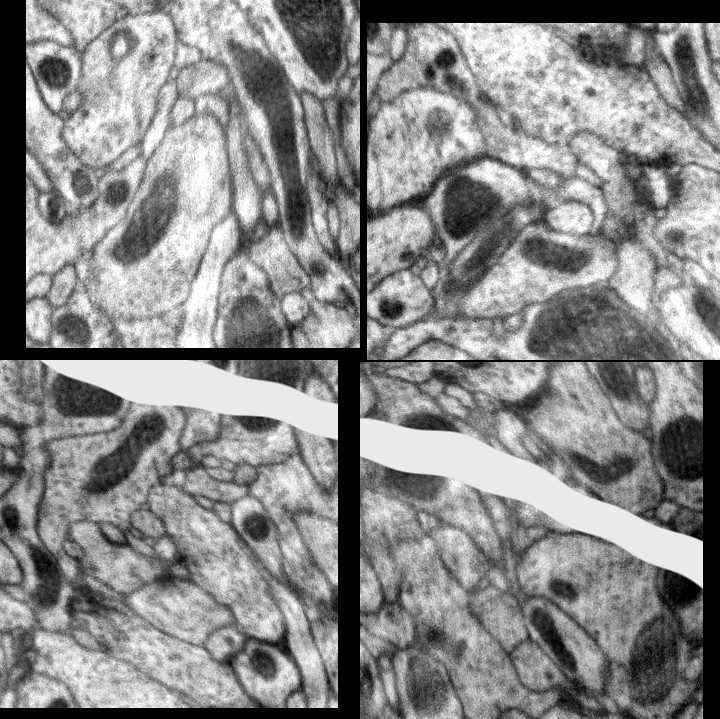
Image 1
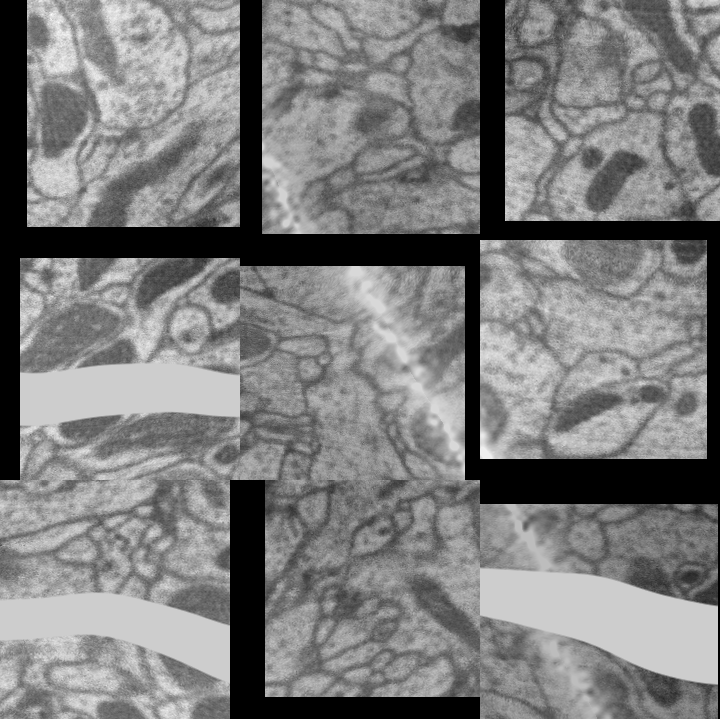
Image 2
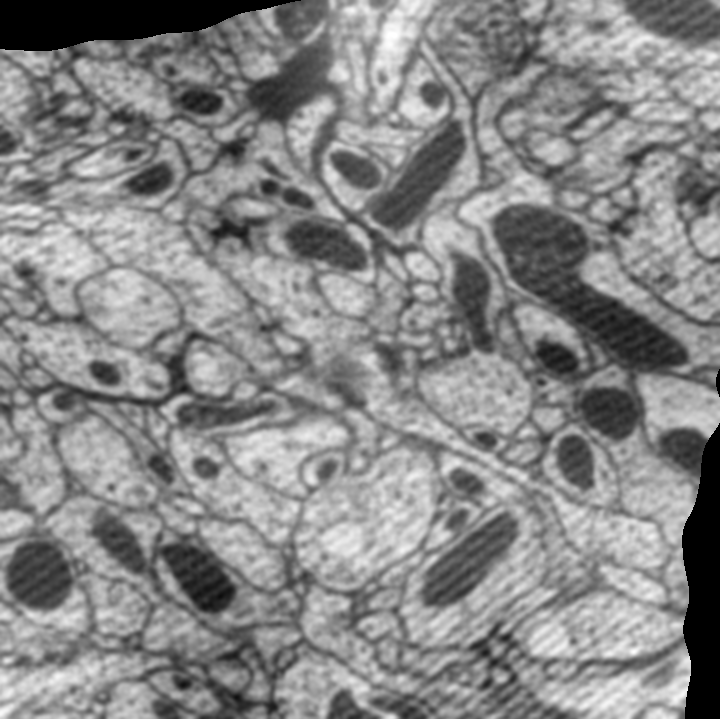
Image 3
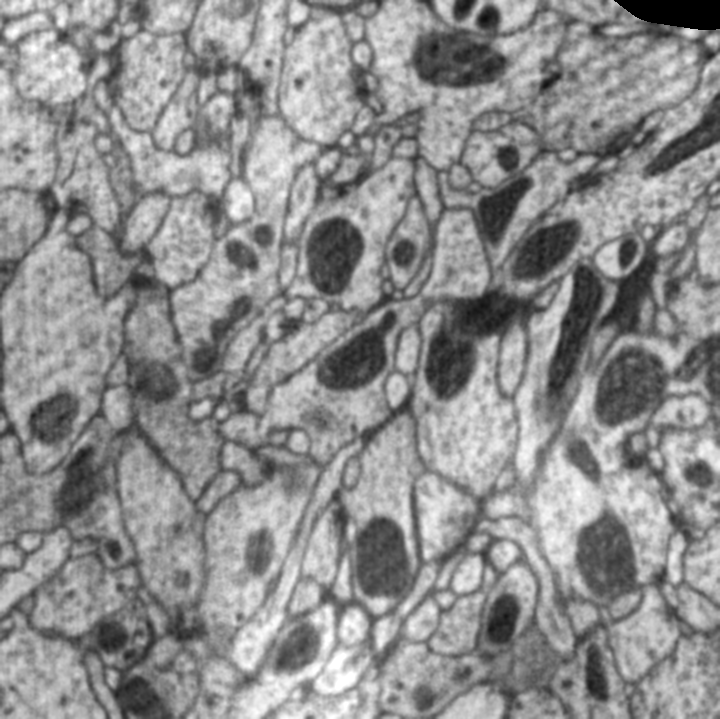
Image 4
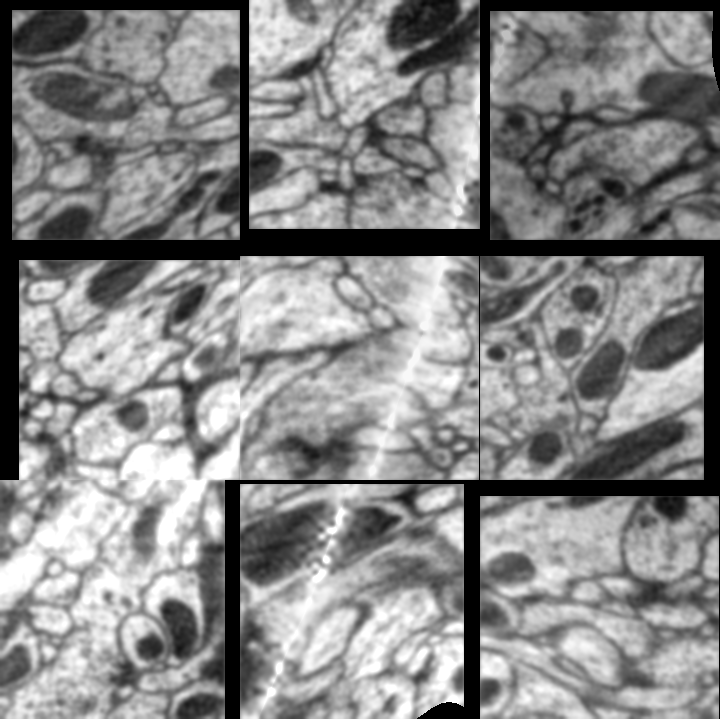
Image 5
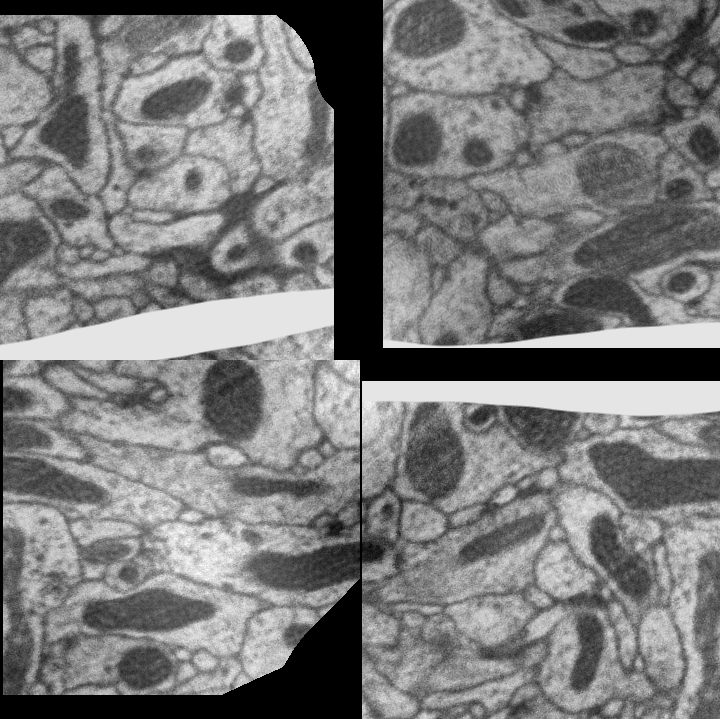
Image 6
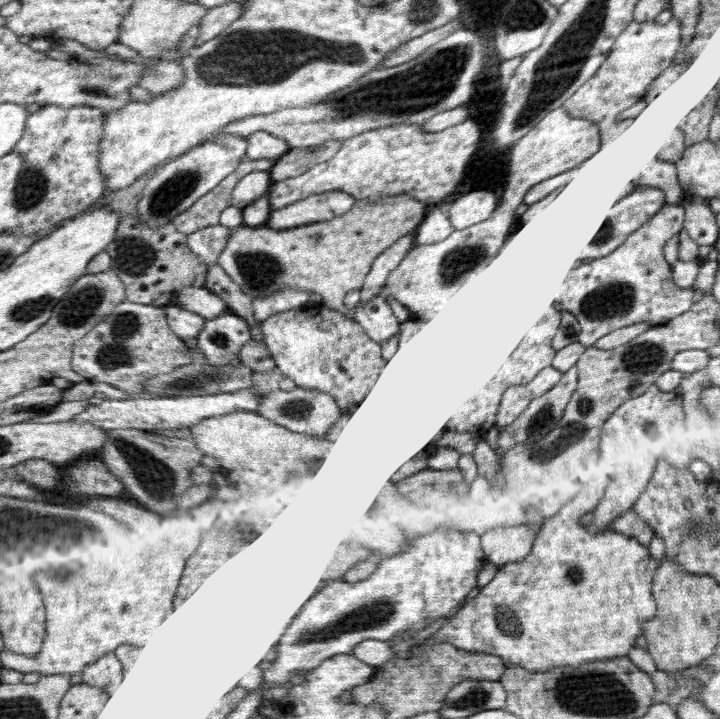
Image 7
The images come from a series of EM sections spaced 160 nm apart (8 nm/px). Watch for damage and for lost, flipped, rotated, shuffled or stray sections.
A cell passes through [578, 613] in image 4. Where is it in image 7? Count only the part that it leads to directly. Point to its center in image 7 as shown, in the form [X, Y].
[159, 78]

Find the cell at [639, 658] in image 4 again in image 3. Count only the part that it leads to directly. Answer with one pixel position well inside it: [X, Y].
[550, 149]

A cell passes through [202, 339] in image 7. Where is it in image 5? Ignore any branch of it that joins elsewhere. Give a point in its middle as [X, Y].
[485, 355]

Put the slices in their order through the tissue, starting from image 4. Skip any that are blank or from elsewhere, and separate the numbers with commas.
4, 7, 5, 3, 1, 2, 6

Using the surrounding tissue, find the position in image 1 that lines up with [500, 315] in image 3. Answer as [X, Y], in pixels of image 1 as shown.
[638, 258]

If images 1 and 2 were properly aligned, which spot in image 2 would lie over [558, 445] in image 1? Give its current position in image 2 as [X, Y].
[603, 152]

